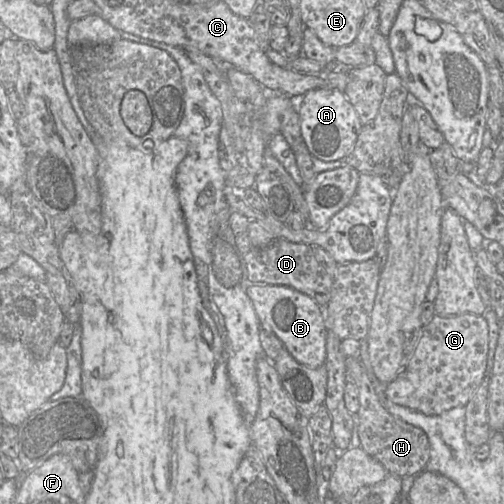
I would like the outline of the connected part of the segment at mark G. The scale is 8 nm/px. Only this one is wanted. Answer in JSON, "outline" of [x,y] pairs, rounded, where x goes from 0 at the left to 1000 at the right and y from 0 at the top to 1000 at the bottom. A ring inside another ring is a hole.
{"outline":[[[861,623],[849,643],[837,645],[819,704],[804,730],[766,764],[764,782],[776,798],[843,823],[871,823],[925,806],[962,746],[968,696],[970,647],[958,623]]]}

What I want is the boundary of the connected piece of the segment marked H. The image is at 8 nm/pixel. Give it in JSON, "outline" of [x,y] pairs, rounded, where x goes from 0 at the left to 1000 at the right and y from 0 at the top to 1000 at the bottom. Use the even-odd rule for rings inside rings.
{"outline":[[[688,710],[690,750],[712,774],[712,813],[702,823],[710,833],[714,887],[752,915],[772,940],[790,946],[825,944],[843,931],[853,909],[853,881],[845,859],[774,821],[756,802],[744,770],[710,710]]]}

